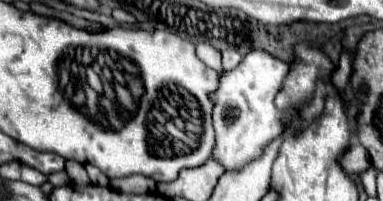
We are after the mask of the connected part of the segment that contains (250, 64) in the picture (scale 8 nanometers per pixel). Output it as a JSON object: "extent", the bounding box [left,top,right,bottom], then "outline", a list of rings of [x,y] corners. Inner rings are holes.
{"extent":[211,50,289,172],"outline":[[[253,50],[237,68],[219,72],[219,88],[211,94],[215,128],[215,148],[211,158],[217,160],[227,172],[241,170],[245,164],[261,158],[265,148],[281,136],[285,118],[277,112],[273,100],[283,84],[283,78],[287,76],[287,70],[289,64],[263,50]]]}

